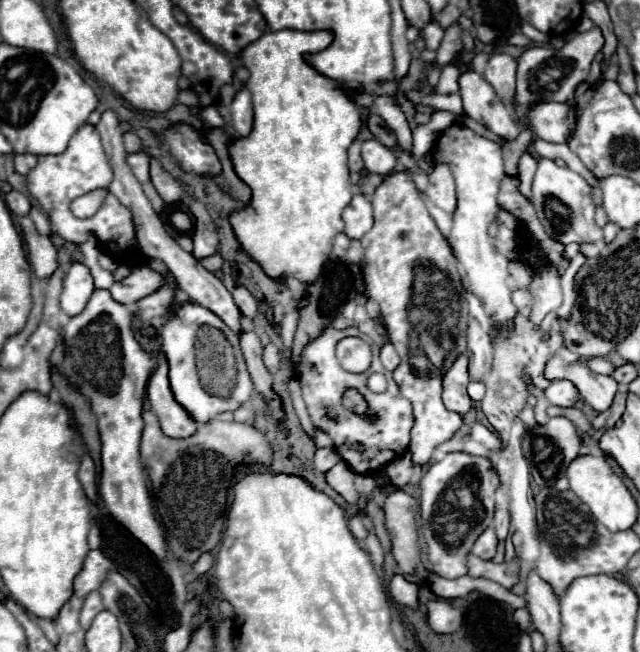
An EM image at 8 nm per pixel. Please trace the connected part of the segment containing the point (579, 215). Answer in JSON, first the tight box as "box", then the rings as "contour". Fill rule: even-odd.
{"box":[532,158,602,244],"contour":[[[540,158],[538,160],[538,170],[532,182],[532,204],[536,208],[538,220],[542,222],[544,230],[548,232],[548,236],[556,238],[562,244],[570,244],[570,242],[602,242],[602,228],[596,226],[594,222],[594,210],[596,206],[592,206],[592,186],[576,172],[572,172],[570,168],[560,168],[556,166],[554,160],[550,158]],[[548,198],[558,198],[562,204],[566,204],[568,208],[562,208],[562,214],[554,214],[552,208],[544,208],[544,202]]]}

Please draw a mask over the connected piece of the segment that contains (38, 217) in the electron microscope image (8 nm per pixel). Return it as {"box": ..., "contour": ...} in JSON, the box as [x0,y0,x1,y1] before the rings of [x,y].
{"box":[28,208,52,236],"contour":[[[32,208],[30,210],[30,214],[28,214],[30,218],[32,218],[32,222],[34,222],[34,226],[36,226],[36,230],[42,234],[42,236],[50,236],[52,234],[52,230],[50,230],[50,220],[48,220],[48,216],[46,216],[46,212],[42,212],[40,208]]]}

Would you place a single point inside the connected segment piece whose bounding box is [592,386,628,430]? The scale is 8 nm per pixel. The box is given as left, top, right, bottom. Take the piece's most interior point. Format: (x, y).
(607, 419)

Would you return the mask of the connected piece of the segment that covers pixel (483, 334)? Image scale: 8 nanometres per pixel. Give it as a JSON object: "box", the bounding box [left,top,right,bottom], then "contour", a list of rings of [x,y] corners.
{"box":[468,318,492,380],"contour":[[[476,318],[468,322],[468,358],[470,378],[482,380],[492,366],[492,340]]]}

